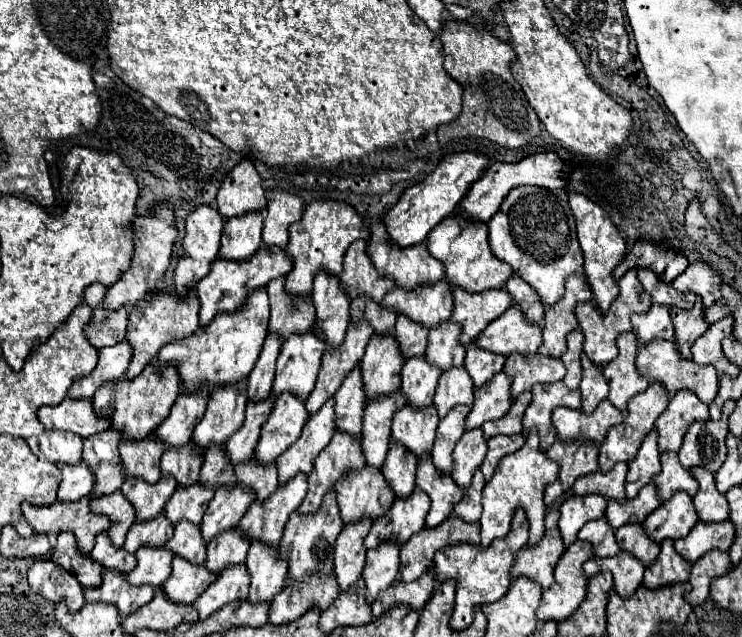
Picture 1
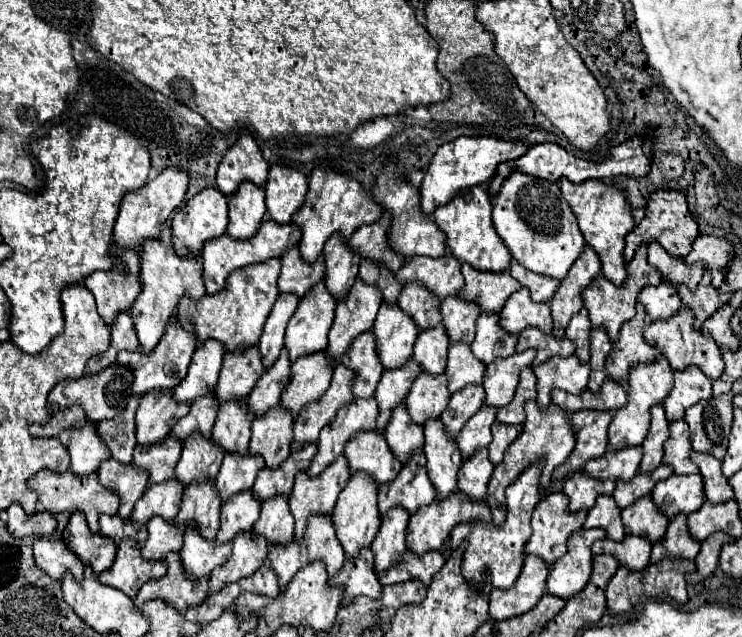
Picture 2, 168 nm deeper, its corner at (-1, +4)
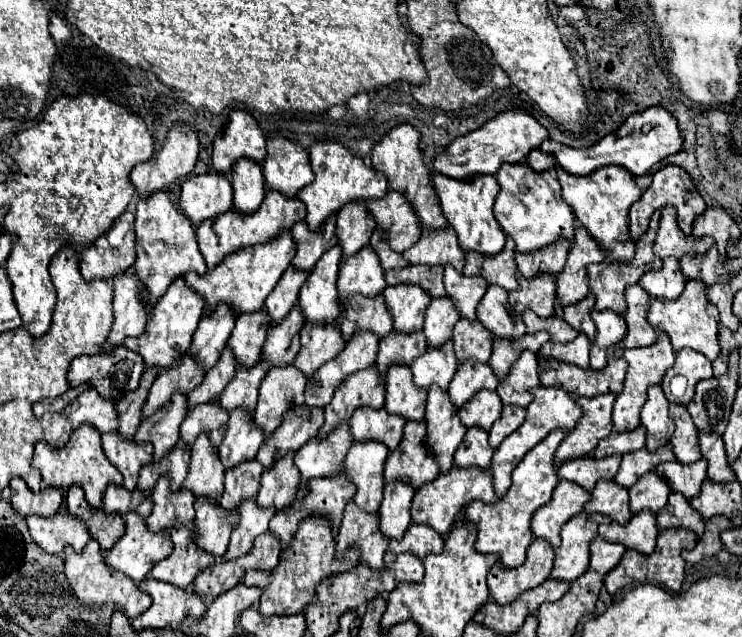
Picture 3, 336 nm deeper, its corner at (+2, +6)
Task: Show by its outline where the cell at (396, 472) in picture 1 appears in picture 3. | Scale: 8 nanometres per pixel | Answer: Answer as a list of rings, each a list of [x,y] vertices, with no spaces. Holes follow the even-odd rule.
[[[391,367],[387,373],[385,409],[395,415],[403,415],[409,421],[419,421],[425,415],[427,391],[419,391],[413,385],[409,367]]]

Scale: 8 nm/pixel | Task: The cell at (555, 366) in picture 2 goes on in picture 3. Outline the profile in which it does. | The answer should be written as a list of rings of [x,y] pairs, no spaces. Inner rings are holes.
[[[577,335],[575,341],[571,343],[551,343],[547,341],[539,355],[543,357],[551,357],[551,359],[561,359],[561,361],[567,361],[567,363],[575,363],[579,367],[589,367],[589,347],[591,347],[591,341],[585,337],[585,335]]]

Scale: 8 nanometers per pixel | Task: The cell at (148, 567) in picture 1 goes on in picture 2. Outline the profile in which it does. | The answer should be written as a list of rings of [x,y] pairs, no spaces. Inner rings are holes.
[[[152,517],[146,525],[148,539],[142,547],[142,557],[146,561],[162,561],[168,553],[178,553],[182,549],[182,535],[184,529],[162,521],[162,517]]]

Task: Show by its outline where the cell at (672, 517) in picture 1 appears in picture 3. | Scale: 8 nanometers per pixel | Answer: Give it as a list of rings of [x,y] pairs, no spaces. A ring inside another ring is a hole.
[[[699,459],[691,465],[667,461],[667,463],[659,463],[659,467],[655,467],[655,471],[669,483],[671,491],[679,491],[687,499],[693,499],[699,495],[699,489],[707,477],[707,461]]]

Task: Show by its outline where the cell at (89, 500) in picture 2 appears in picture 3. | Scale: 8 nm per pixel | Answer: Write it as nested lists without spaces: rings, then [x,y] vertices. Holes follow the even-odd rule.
[[[83,423],[83,427],[79,427],[71,433],[67,447],[55,449],[49,443],[39,441],[35,445],[33,465],[41,471],[45,485],[55,485],[55,487],[61,487],[63,491],[67,491],[71,485],[83,487],[87,503],[91,507],[97,507],[97,509],[101,507],[101,499],[103,499],[103,493],[105,493],[109,483],[123,485],[123,475],[119,475],[117,467],[103,455],[101,435],[95,431],[95,427],[87,427],[87,423]]]

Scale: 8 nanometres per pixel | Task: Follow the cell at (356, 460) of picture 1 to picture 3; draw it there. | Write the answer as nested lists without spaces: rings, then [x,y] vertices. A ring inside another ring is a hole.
[[[367,367],[347,377],[347,383],[335,391],[335,399],[325,407],[325,423],[319,431],[319,439],[325,439],[339,421],[351,419],[357,407],[383,407],[385,399],[385,381],[379,383],[379,375],[375,375],[375,367]]]

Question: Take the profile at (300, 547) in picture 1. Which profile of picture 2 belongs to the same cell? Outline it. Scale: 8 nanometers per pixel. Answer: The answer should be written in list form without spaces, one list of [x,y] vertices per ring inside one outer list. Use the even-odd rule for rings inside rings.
[[[338,457],[334,465],[326,467],[316,479],[310,479],[306,473],[296,477],[292,495],[290,495],[290,513],[296,519],[296,539],[302,541],[306,521],[312,515],[332,515],[340,491],[346,487],[350,471],[344,457]]]

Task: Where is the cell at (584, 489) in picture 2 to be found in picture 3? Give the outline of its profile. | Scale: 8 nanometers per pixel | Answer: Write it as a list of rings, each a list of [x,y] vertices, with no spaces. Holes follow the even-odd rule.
[[[613,455],[611,459],[595,459],[595,457],[583,457],[583,459],[571,459],[559,467],[559,477],[573,481],[581,485],[587,491],[593,491],[595,483],[599,479],[613,479],[617,475],[621,457]]]

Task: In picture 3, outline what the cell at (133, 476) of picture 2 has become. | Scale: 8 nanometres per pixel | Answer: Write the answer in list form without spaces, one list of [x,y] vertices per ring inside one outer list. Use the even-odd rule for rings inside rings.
[[[119,433],[101,435],[107,459],[123,473],[125,487],[133,491],[137,487],[139,469],[151,461],[151,443],[135,443],[133,439],[119,439]]]

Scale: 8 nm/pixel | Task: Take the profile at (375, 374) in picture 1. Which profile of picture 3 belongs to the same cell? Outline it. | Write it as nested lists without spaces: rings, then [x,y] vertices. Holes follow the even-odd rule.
[[[401,283],[399,287],[385,287],[383,295],[385,295],[387,307],[393,315],[395,331],[411,333],[411,331],[419,331],[423,327],[425,309],[431,303],[431,299],[427,299],[427,293],[423,291],[423,287],[407,287]]]

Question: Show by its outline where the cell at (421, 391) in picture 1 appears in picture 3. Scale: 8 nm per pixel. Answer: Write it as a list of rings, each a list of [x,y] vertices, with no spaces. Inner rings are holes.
[[[451,297],[433,299],[427,307],[425,325],[423,325],[427,343],[431,347],[439,347],[447,339],[451,339],[451,331],[457,319],[459,319],[459,311],[455,311],[455,303],[451,303]]]

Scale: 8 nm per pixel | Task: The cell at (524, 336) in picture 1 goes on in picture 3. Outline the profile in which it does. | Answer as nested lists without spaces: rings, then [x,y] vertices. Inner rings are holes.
[[[543,273],[535,279],[525,279],[523,275],[519,275],[517,279],[519,289],[509,293],[511,309],[515,313],[523,313],[529,307],[539,317],[551,317],[555,303],[555,275]]]

